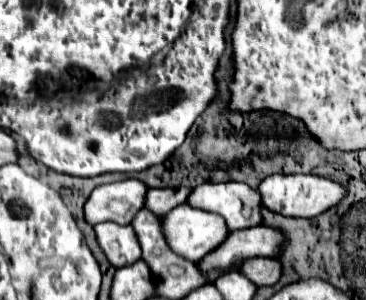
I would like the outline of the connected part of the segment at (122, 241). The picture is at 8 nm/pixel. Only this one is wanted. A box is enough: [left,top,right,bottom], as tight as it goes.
[94,222,140,268]

